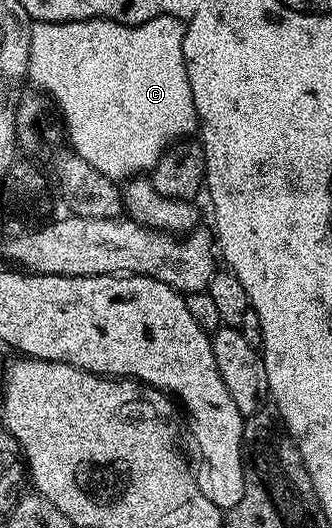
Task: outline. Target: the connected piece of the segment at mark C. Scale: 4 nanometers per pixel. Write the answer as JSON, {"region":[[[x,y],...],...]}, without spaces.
{"region":[[[157,17],[143,25],[121,25],[115,21],[36,21],[30,26],[30,72],[29,80],[35,81],[52,100],[58,104],[62,112],[62,121],[66,124],[66,133],[70,136],[69,148],[84,159],[96,171],[106,177],[129,179],[153,170],[162,154],[174,144],[199,132],[198,112],[192,99],[192,87],[188,83],[188,71],[184,67],[184,35],[186,26],[181,17]]]}

